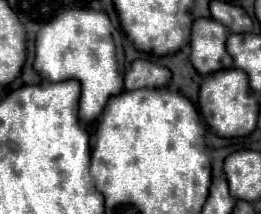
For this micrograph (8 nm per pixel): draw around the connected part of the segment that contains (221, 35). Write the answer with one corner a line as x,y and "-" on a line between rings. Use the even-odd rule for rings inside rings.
196,18
191,29
190,62
200,74
212,74
232,68
232,58
226,52
228,30
212,18

